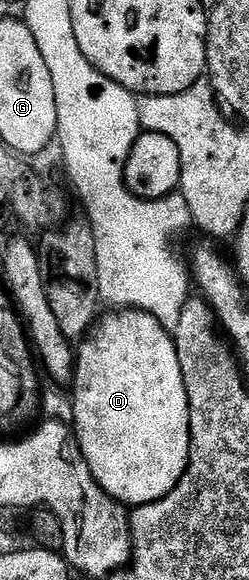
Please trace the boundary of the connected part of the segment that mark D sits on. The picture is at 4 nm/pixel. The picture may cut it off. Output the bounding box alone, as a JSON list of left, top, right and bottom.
[72,309,190,509]

